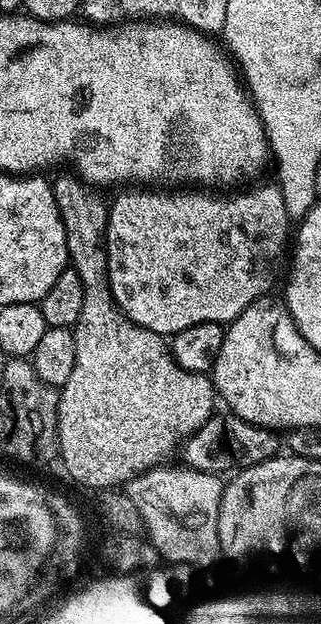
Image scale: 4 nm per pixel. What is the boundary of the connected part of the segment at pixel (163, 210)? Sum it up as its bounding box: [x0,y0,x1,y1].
[105,184,289,335]

